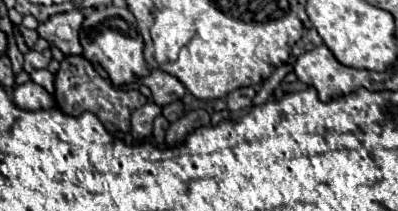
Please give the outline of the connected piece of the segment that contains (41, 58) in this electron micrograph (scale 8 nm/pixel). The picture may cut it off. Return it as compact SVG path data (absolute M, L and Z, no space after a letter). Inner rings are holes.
M49 49L43 51L43 53L39 53L39 51L27 51L25 53L25 71L31 73L35 69L45 69L49 65L49 61L51 61Z

